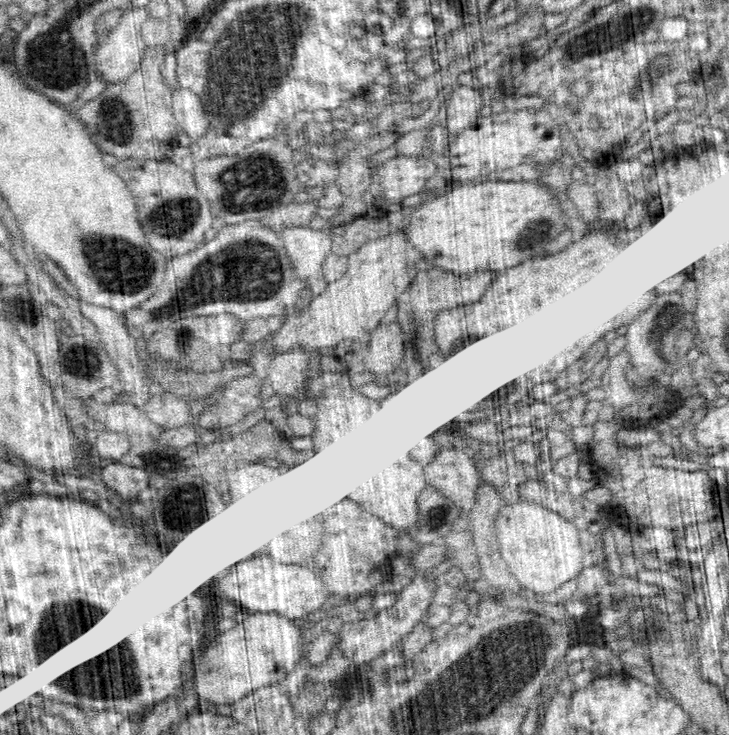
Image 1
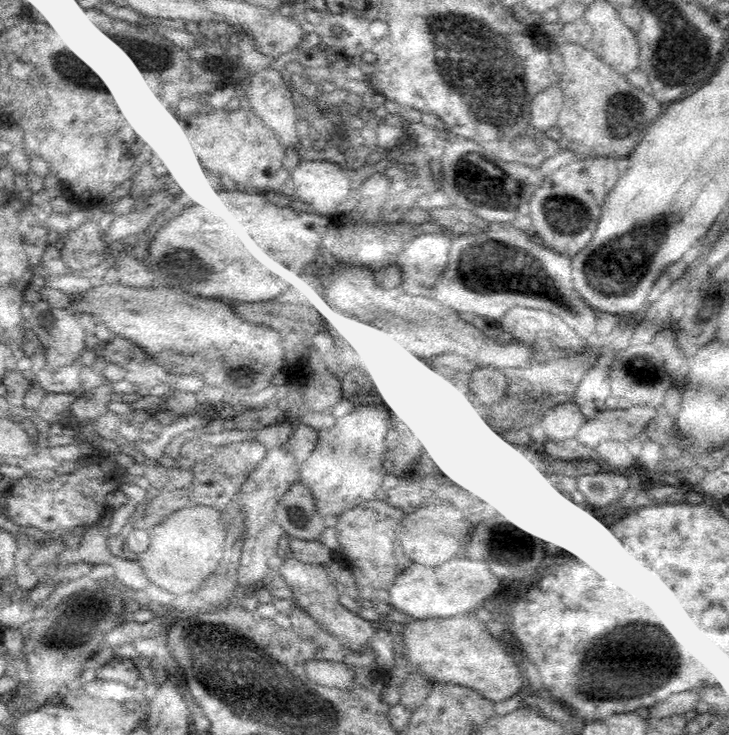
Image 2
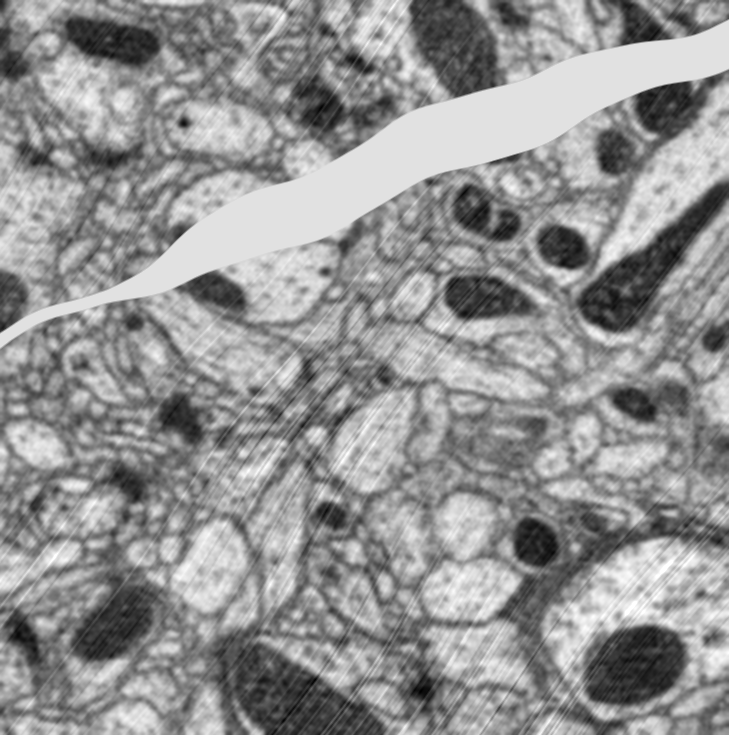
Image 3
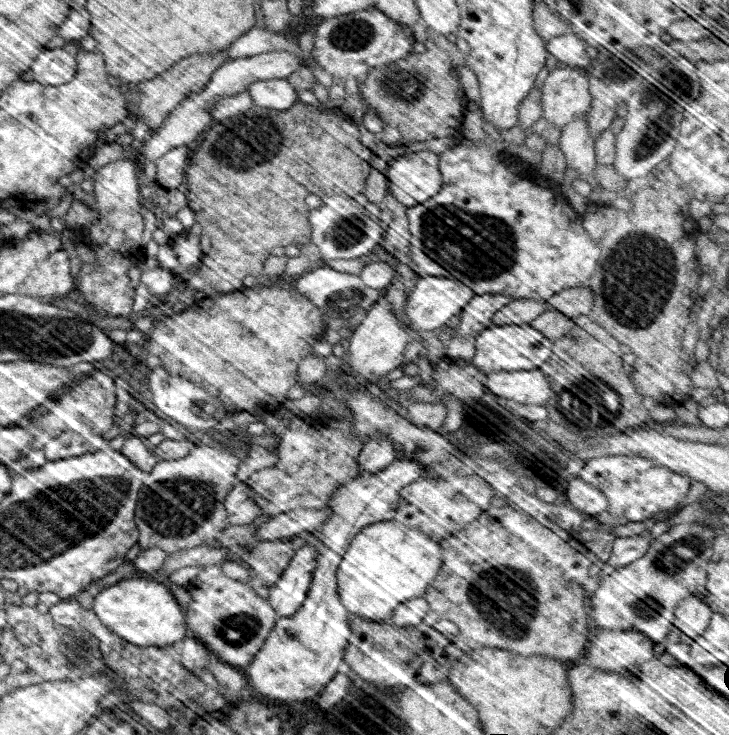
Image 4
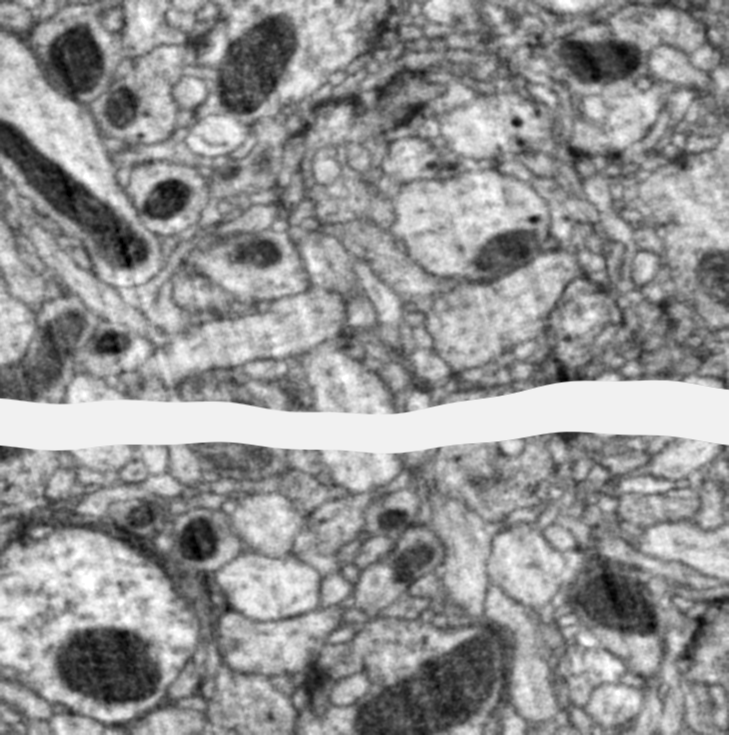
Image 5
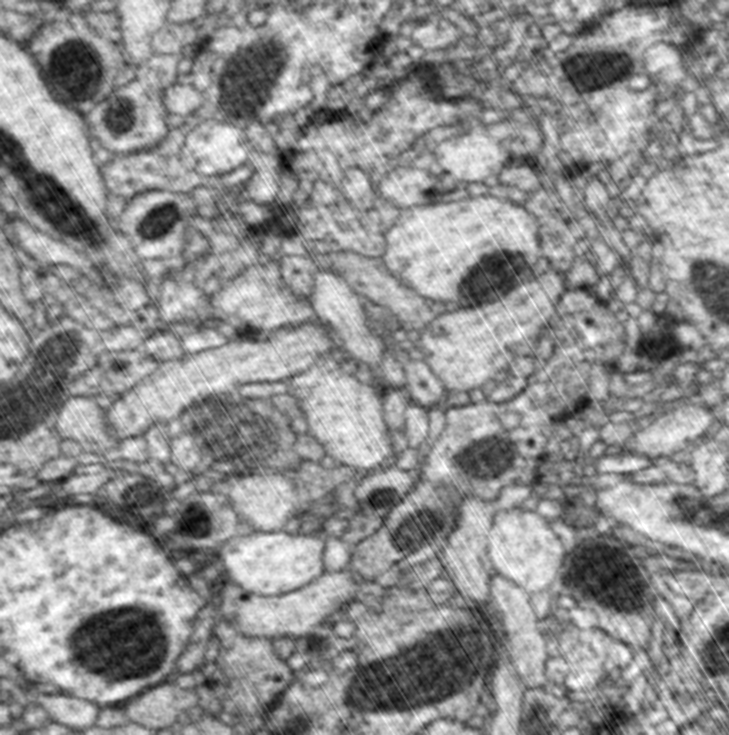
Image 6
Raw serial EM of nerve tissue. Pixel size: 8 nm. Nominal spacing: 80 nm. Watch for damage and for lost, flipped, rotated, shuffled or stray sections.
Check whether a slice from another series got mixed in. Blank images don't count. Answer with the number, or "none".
4

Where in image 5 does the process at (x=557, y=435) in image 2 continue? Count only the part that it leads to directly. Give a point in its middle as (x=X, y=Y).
(x=182, y=464)

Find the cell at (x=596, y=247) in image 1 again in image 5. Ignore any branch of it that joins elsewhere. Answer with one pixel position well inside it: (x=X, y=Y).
(x=472, y=327)

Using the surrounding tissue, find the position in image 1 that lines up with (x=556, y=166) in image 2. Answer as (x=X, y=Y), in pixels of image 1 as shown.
(x=176, y=162)

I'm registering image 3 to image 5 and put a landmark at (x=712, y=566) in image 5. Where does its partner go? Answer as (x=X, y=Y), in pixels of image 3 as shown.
(x=26, y=576)

